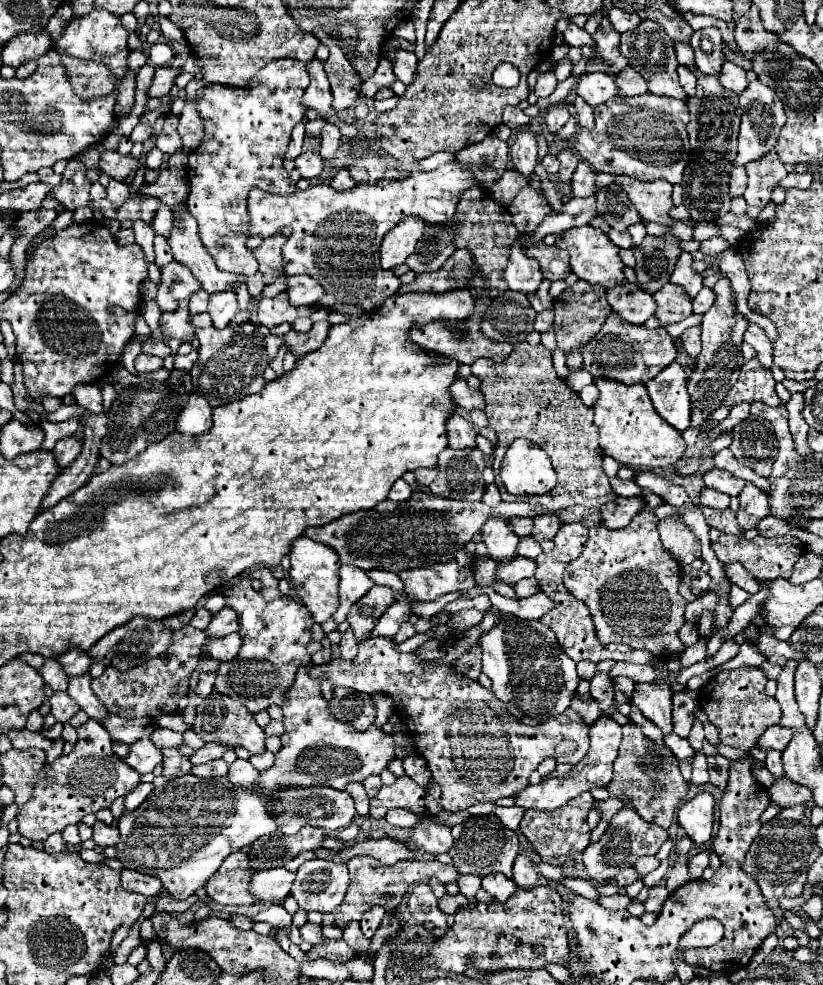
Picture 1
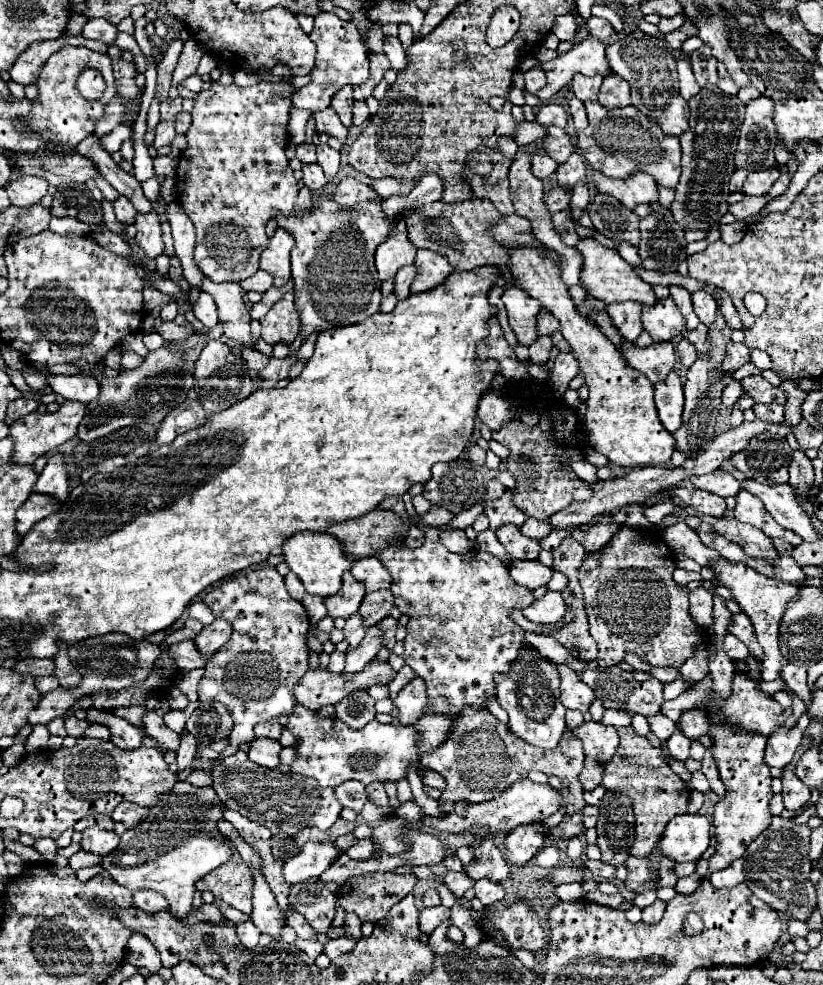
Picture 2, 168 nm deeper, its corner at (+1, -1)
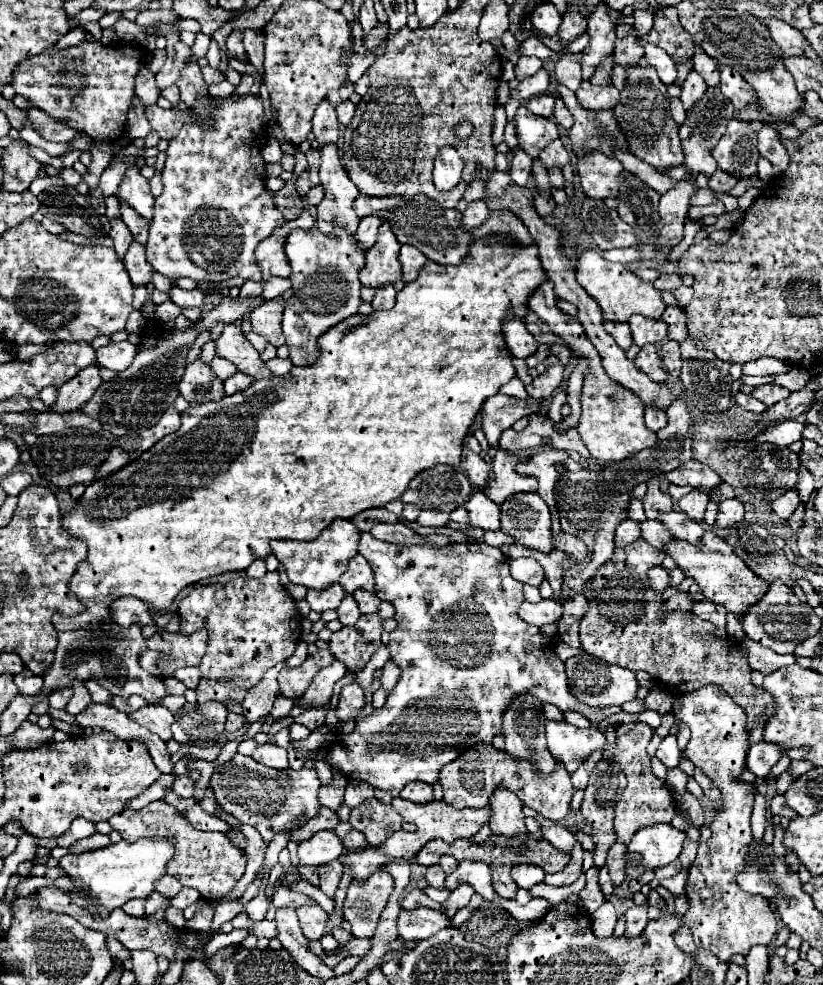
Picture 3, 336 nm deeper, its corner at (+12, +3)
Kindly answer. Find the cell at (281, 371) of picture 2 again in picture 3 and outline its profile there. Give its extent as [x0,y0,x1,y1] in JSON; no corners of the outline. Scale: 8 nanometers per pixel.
[224,374,254,394]

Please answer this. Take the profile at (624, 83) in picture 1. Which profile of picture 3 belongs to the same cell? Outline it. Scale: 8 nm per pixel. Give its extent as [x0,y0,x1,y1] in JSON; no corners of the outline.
[576,82,620,110]

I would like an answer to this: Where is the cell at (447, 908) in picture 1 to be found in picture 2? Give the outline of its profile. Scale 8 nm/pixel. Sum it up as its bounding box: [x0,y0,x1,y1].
[419,904,451,934]

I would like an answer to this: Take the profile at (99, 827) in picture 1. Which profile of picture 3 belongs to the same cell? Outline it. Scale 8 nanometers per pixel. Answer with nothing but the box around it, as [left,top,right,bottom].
[68,832,110,854]

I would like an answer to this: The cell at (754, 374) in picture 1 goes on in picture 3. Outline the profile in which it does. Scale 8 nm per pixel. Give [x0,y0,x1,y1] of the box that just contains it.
[752,384,790,408]

